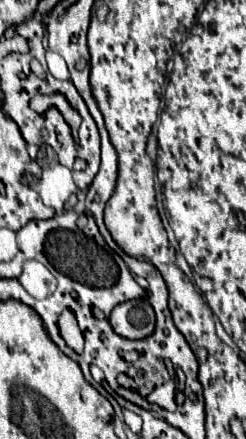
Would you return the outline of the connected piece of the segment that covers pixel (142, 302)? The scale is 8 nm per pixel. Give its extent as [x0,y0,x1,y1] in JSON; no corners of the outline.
[109,298,155,340]

